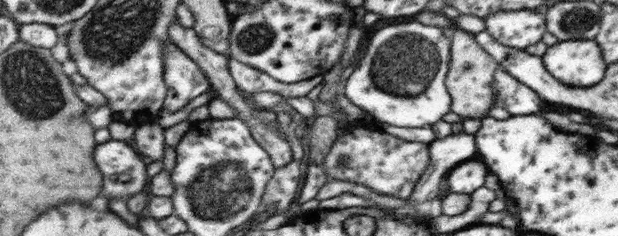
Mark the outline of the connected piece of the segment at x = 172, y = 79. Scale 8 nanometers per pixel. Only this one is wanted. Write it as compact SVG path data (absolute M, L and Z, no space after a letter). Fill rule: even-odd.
M165 42L161 48L164 56L164 82L166 95L163 108L168 112L177 112L193 98L203 94L210 87L203 71L195 65L184 52L172 42Z

